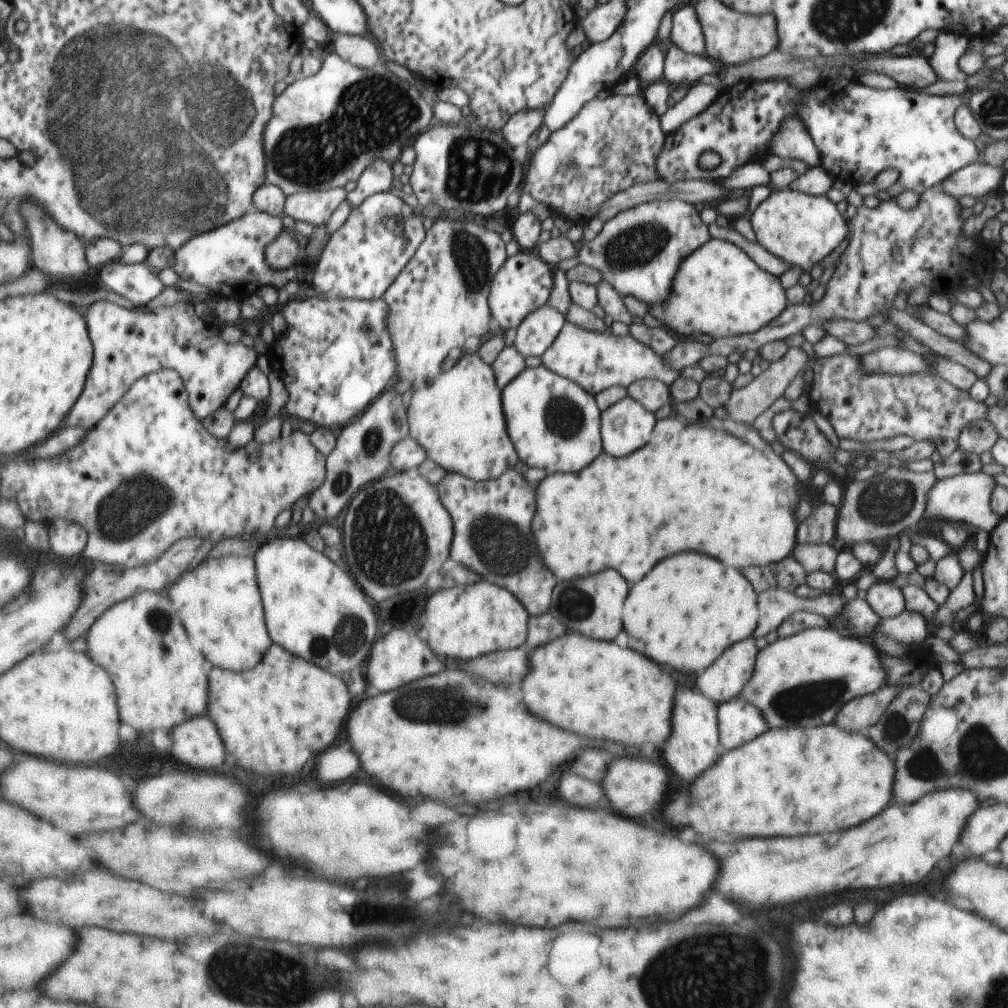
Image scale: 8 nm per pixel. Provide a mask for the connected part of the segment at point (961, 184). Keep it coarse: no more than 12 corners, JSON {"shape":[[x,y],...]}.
{"shape":[[977,163],[939,186],[949,196],[980,201],[1000,190],[1003,170]]}

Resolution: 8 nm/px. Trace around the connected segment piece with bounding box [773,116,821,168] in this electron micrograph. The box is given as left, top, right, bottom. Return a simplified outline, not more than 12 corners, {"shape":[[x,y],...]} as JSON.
{"shape":[[797,116],[777,132],[773,154],[813,168],[819,150]]}

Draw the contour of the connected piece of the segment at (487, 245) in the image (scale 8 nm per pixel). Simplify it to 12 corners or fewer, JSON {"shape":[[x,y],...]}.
{"shape":[[435,219],[384,292],[397,378],[481,338],[505,262],[479,220]]}

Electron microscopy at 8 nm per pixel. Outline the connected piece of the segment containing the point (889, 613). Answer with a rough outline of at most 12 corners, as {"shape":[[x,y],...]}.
{"shape":[[877,581],[866,590],[869,608],[881,619],[903,610],[899,588]]}

